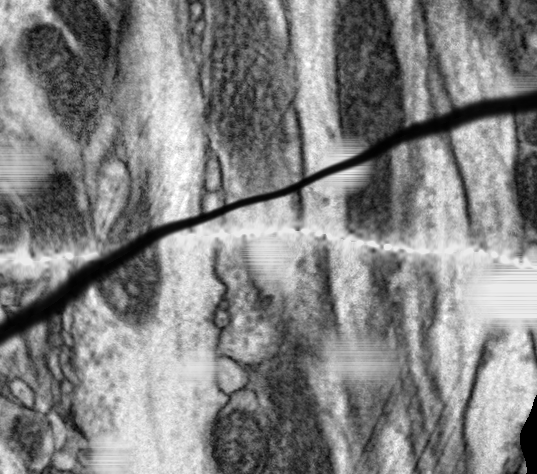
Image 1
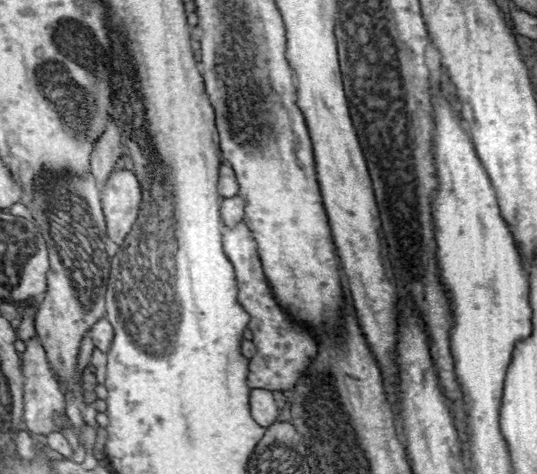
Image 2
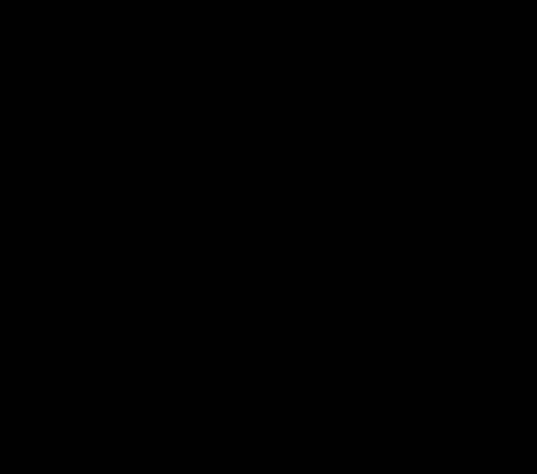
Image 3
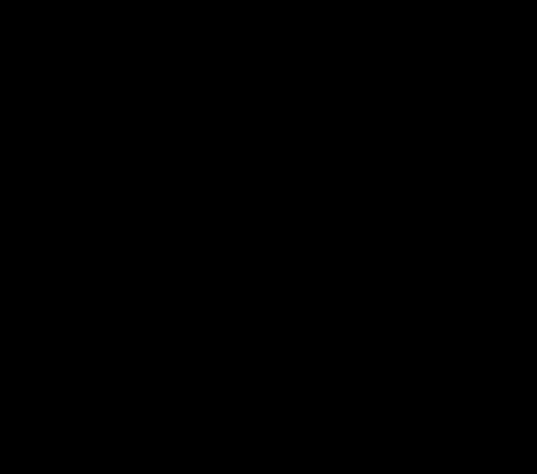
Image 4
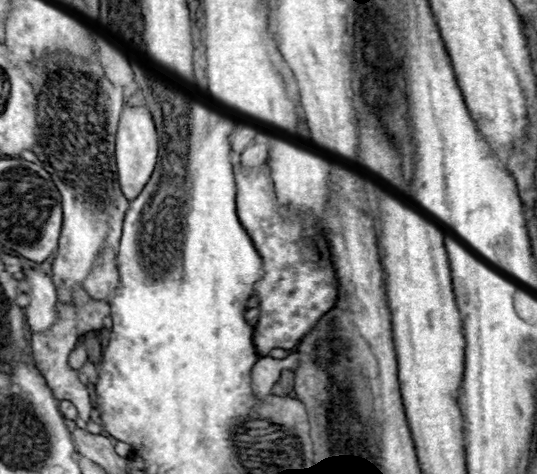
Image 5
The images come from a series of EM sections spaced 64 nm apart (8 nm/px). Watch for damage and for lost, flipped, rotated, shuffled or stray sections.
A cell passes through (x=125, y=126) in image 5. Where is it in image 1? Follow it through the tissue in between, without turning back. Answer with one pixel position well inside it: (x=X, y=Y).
(x=114, y=182)

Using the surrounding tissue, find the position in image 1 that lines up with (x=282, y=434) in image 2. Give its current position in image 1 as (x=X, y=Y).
(x=244, y=406)

